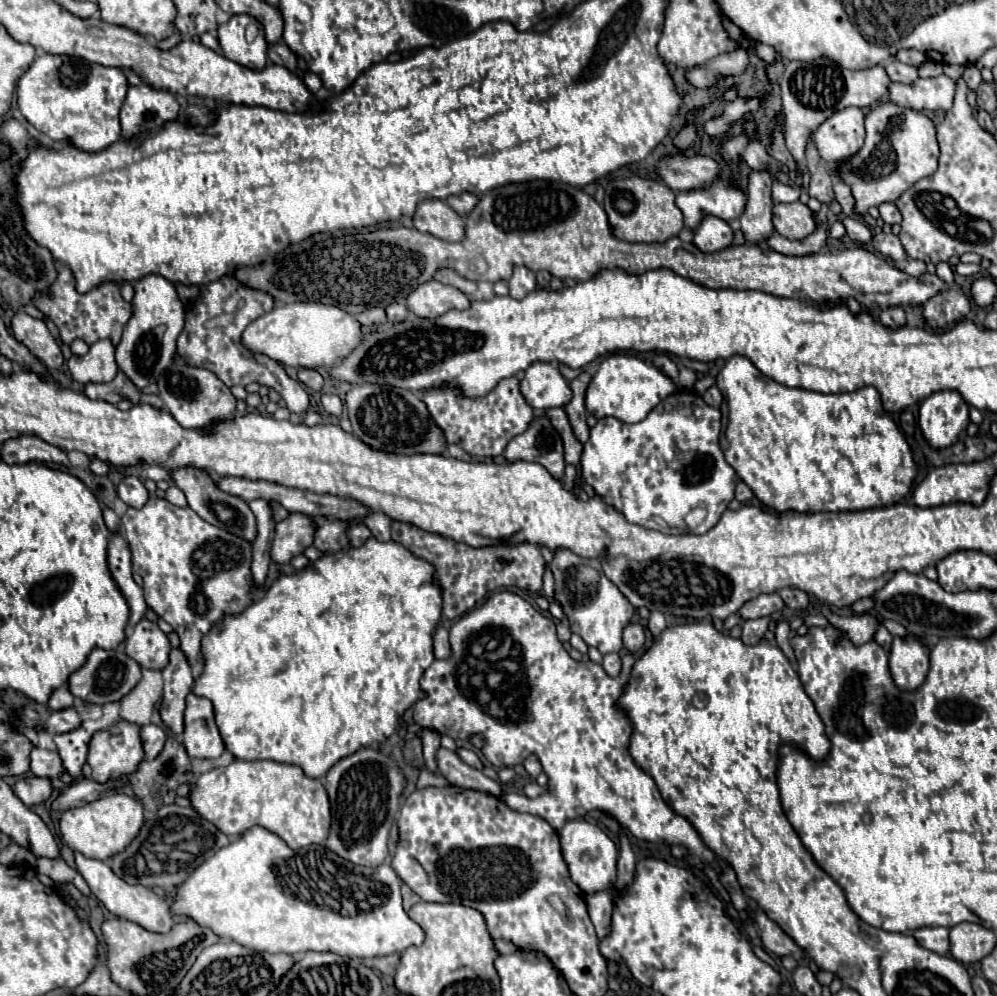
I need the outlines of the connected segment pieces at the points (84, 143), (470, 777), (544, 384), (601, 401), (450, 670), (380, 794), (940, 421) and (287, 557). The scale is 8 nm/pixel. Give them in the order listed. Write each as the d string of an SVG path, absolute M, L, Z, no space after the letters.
M43 55L17 81L17 105L23 117L55 143L71 141L83 151L101 151L121 139L119 109L129 83L121 69L89 63L79 57Z
M439 749L437 753L439 759L439 771L441 775L455 787L463 787L463 789L475 789L475 791L483 791L487 795L493 797L501 797L501 785L489 777L485 777L479 769L473 769L469 765L465 765L455 751L449 749Z
M533 363L521 379L521 393L537 411L565 407L571 401L571 389L559 369L551 363Z
M609 355L599 365L595 377L587 387L585 405L591 415L597 419L615 417L625 423L641 421L659 401L669 397L675 391L675 383L655 365L647 365L635 355Z
M509 591L495 593L481 607L455 621L449 629L449 643L453 655L447 661L435 659L421 677L421 687L427 691L427 697L415 703L413 721L453 739L467 739L471 733L483 735L487 741L487 753L483 755L493 763L493 767L513 767L523 763L529 755L537 755L549 777L547 785L551 793L543 795L543 801L515 801L513 805L511 801L505 801L509 809L537 815L557 831L565 821L579 819L593 809L601 809L613 815L637 839L683 845L691 853L691 865L703 867L707 861L719 871L715 853L703 845L695 827L663 801L653 777L647 775L629 755L633 725L627 711L619 707L619 699L635 665L635 657L631 653L623 655L623 669L615 679L593 661L585 663L571 659L555 635L555 623L535 611L523 597Z
M359 749L357 753L335 763L325 775L325 787L331 799L331 833L327 849L339 857L365 867L379 867L387 855L387 835L399 813L399 795L405 779L391 757L373 749Z
M937 391L921 403L919 425L933 447L949 447L969 425L969 405L959 391Z
M291 513L287 519L275 525L275 537L271 543L271 559L275 563L289 563L295 555L303 553L313 543L313 529L307 515Z

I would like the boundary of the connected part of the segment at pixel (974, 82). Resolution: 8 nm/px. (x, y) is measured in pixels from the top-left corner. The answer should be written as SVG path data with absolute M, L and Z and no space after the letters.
M969 65L969 67L965 67L963 79L965 79L967 87L969 87L971 91L975 91L975 89L979 87L979 83L981 83L981 73L979 73L979 69L977 69L975 65Z

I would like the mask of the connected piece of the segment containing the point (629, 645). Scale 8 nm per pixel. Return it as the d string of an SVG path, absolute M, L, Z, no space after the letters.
M627 625L623 631L623 645L627 651L637 653L643 647L643 633L641 633L641 625Z

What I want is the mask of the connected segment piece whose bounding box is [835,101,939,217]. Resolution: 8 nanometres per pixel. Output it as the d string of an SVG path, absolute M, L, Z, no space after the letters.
M885 101L885 103L877 105L875 109L871 109L871 113L867 113L865 143L857 153L853 153L849 159L845 159L839 165L839 169L835 169L835 177L839 171L837 179L851 187L851 193L855 199L853 211L855 211L855 215L863 217L869 211L869 207L873 207L873 205L877 207L881 203L895 203L919 179L933 175L937 169L937 159L939 159L939 145L937 145L935 127L933 127L931 119L919 111L913 111L913 109L895 105L891 101Z

